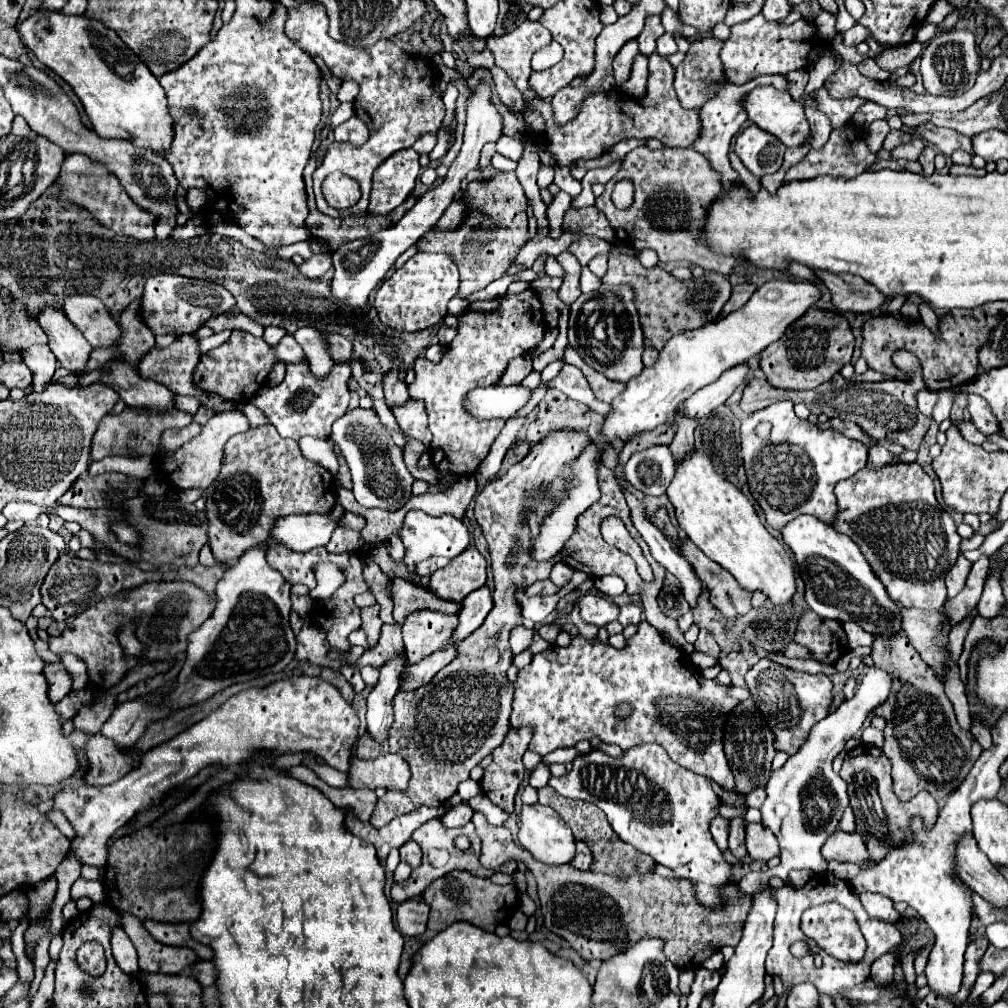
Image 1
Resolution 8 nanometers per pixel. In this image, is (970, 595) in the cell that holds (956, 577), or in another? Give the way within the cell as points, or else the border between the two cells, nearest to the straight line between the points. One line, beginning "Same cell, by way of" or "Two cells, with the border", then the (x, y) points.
Two cells, with the border (947, 599), (955, 598), (964, 589), (968, 574), (970, 573), (973, 563)

